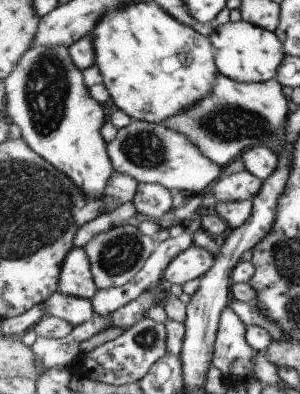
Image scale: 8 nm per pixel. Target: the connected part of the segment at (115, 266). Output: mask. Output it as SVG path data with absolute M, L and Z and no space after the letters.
M124 224L121 227L97 234L86 246L85 251L93 265L93 275L100 289L124 286L131 281L144 268L146 261L156 247L152 237L142 232L141 226Z

